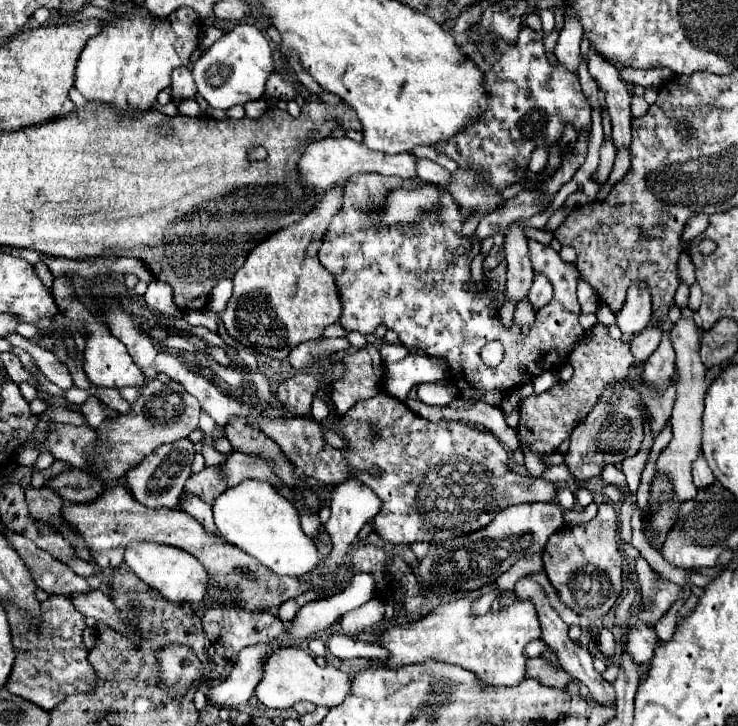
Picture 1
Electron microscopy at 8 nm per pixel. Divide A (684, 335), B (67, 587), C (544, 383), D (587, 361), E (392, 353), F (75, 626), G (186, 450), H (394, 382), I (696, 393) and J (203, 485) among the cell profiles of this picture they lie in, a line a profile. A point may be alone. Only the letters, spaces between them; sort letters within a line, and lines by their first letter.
A I
B
C
D
E
F
G
H
J

